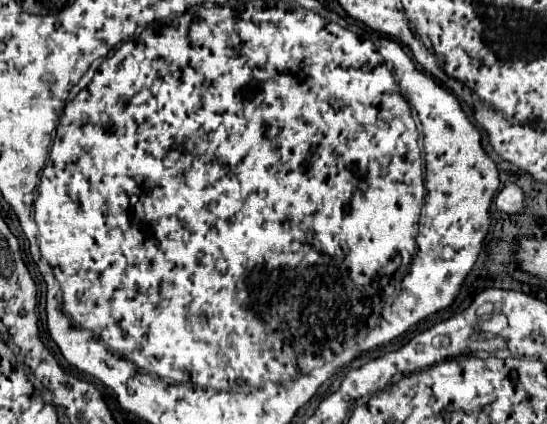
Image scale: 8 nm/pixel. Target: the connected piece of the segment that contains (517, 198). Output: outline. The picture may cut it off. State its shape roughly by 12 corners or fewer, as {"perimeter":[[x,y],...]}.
{"perimeter":[[506,185],[496,195],[496,207],[508,215],[524,209],[524,191]]}

